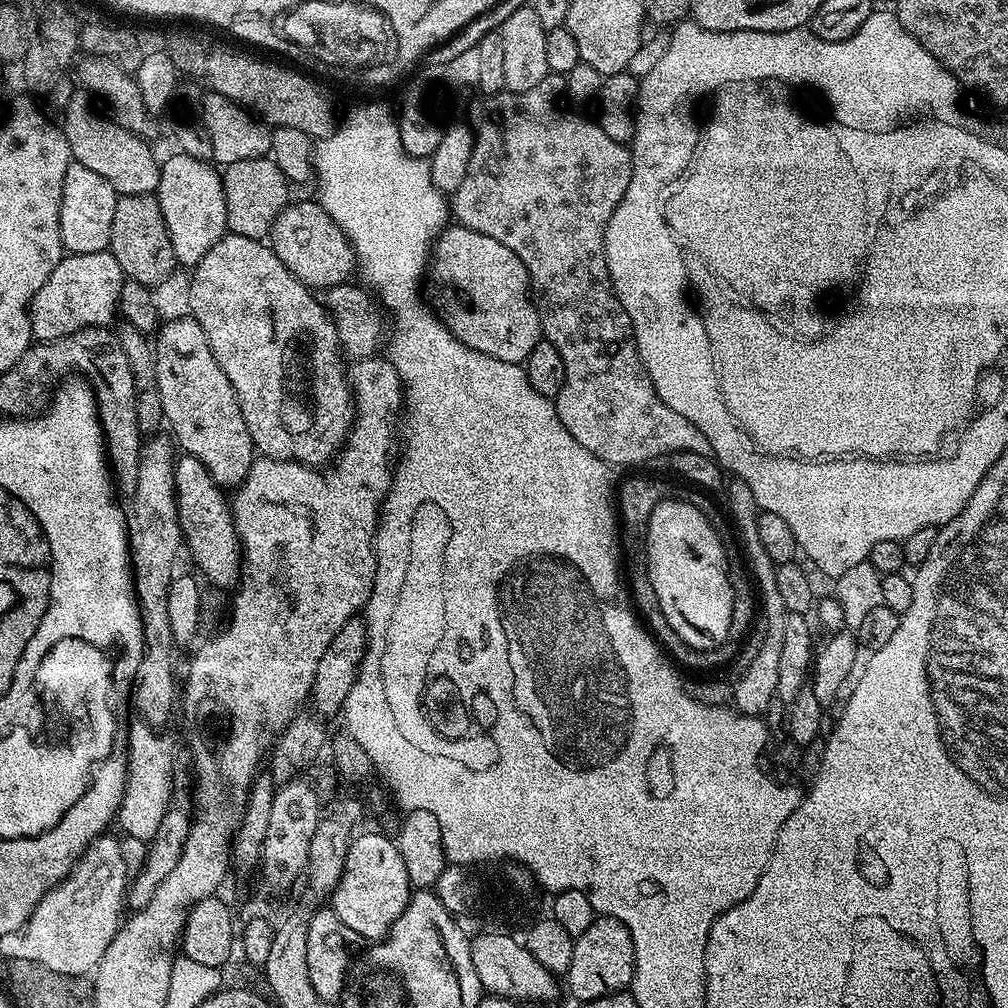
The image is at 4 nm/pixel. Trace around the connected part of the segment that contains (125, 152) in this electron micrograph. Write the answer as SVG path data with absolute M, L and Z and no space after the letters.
M73 95L71 102L62 109L62 127L73 161L106 178L106 182L110 182L110 186L114 186L120 196L153 195L160 181L161 161L156 160L151 146L148 145L149 141L143 136L135 136L133 132L126 131L111 119L103 120L92 109L91 102L87 100L89 97L84 96Z

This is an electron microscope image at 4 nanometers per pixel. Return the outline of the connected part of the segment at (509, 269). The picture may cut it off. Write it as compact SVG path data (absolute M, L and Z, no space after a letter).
M448 226L436 237L432 245L430 276L431 272L438 283L445 284L442 319L445 326L454 334L454 338L490 358L523 365L530 350L538 346L542 333L540 315L536 313L536 306L532 303L528 271L526 266L522 266L518 254L502 246L502 242L496 241L495 238L486 238L486 234L478 234L478 230Z

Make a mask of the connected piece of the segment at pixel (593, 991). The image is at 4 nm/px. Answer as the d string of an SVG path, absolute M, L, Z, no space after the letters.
M597 915L596 920L590 922L590 927L575 937L575 942L574 958L570 958L570 970L566 974L568 988L574 999L581 1002L597 1000L631 985L636 969L634 942L630 930L626 930L626 926L618 922L618 918Z

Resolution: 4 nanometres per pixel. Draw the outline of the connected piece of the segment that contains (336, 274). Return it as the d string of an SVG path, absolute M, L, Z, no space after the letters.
M315 199L300 200L295 204L296 201L291 206L283 208L276 221L272 223L270 247L274 254L278 254L282 266L286 266L286 270L290 270L294 278L298 278L313 290L327 290L351 281L354 276L354 253L351 242L344 237L344 231L333 222L330 214L326 214L326 210Z

